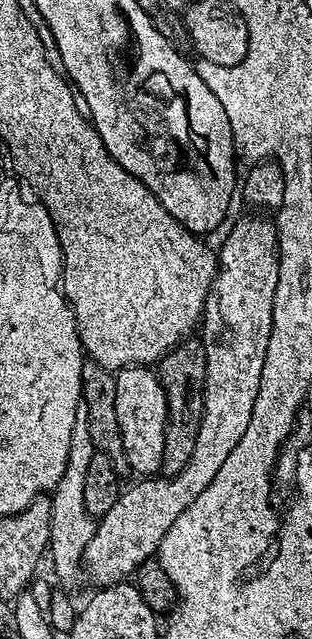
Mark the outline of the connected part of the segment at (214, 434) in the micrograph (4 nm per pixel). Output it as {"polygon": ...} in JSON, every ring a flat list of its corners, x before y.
{"polygon":[[252,214,256,216,248,216,245,220,240,220,228,232,228,237,224,240,224,245,218,248,218,263,216,265,216,276,212,279,212,289,208,292,208,297,204,303,204,315,202,317,202,332,204,328,204,336,202,335,202,343,206,350,206,376,204,378,204,409,202,410,202,418,198,426,198,438,194,438,194,454,190,454,190,462,186,462,186,466,182,470,178,470,178,474,173,476,161,475,159,478,140,478,129,488,125,487,121,491,120,496,114,502,114,506,110,506,110,510,106,510,106,514,99,517,98,523,93,527,92,537,86,546,82,557,82,568,90,579,96,583,96,586,107,586,110,584,118,584,127,581,129,577,135,573,138,566,142,566,142,562,153,559,159,553,162,538,166,538,166,530,170,530,170,526,174,526,174,522,178,522,178,517,182,514,182,510,186,510,186,506,190,506,194,502,194,498,198,498,198,494,202,494,202,490,206,490,206,486,210,486,210,482,214,482,214,474,218,474,218,470,222,470,226,458,230,458,230,450,234,450,234,446,238,446,246,434,246,430,250,426,250,414,254,414,254,402,258,398,258,390,262,382,262,366,266,366,266,346,270,346,270,330,272,329,272,311,274,310,274,290,278,288,278,246,276,245,276,226,271,219,263,220,263,215]]}

